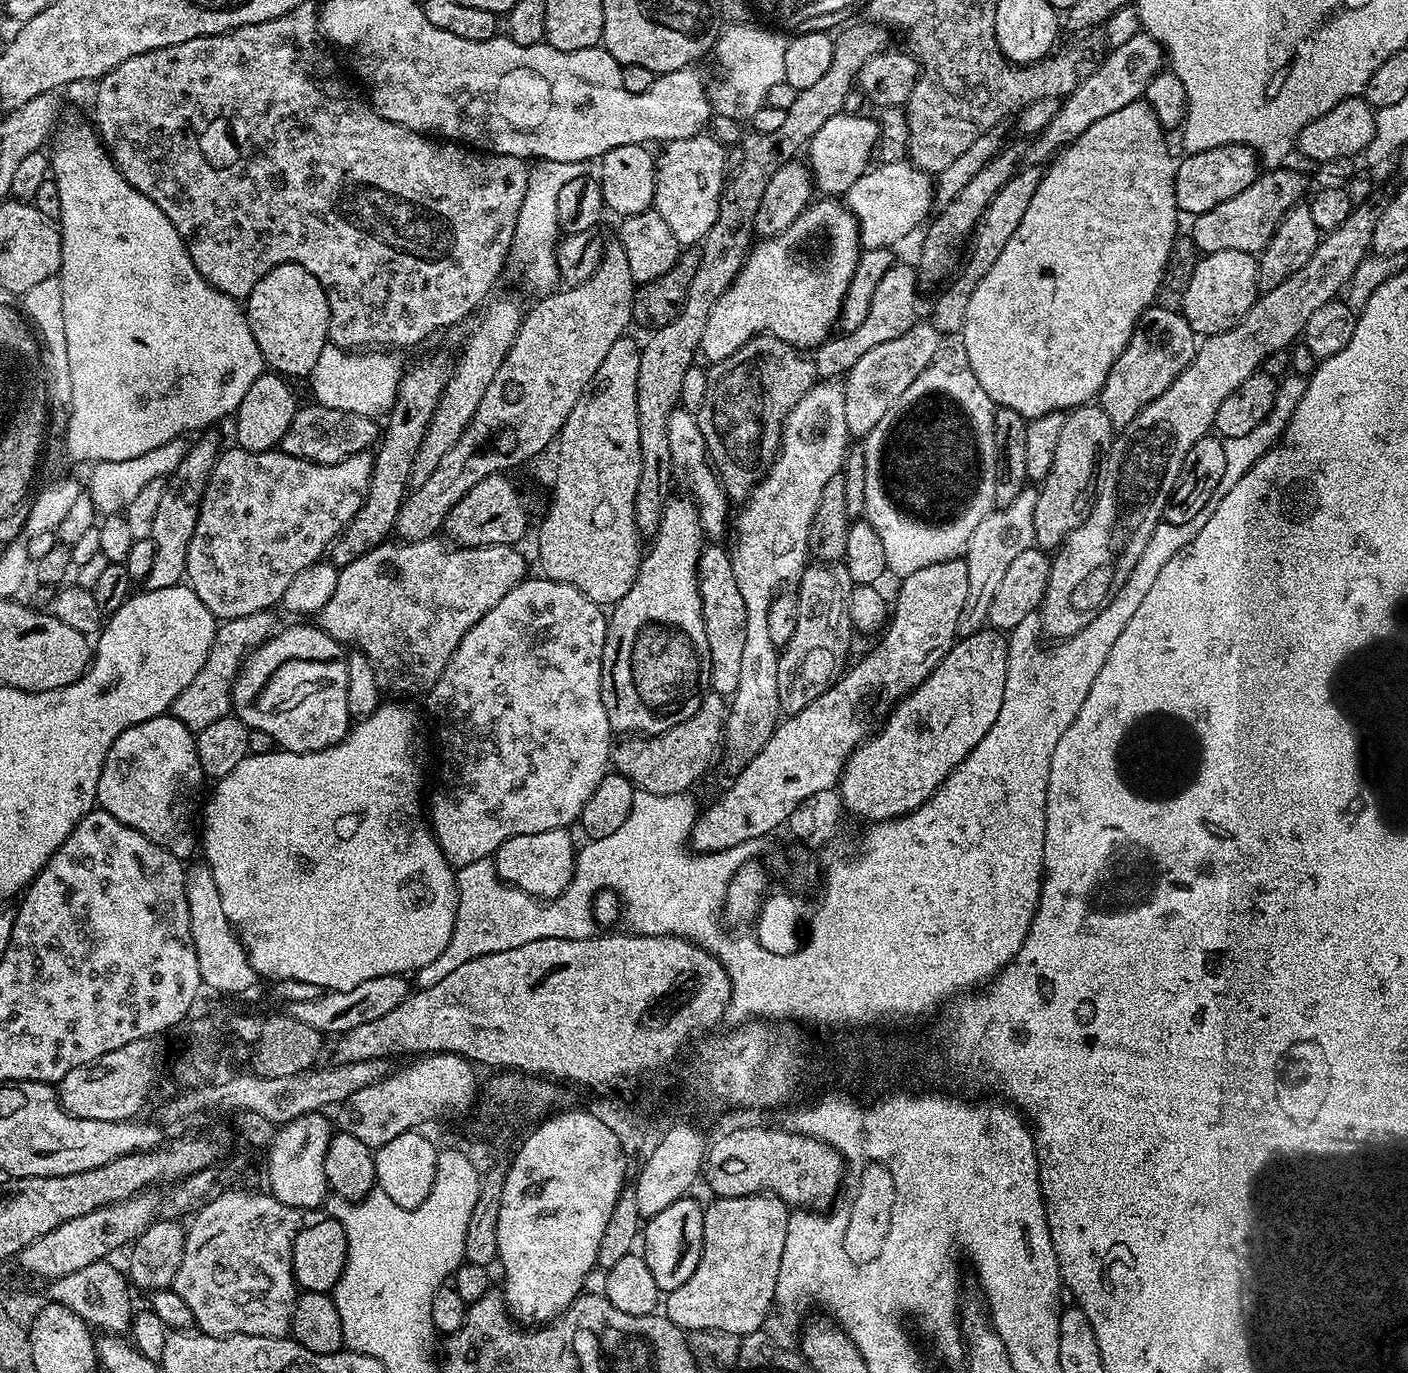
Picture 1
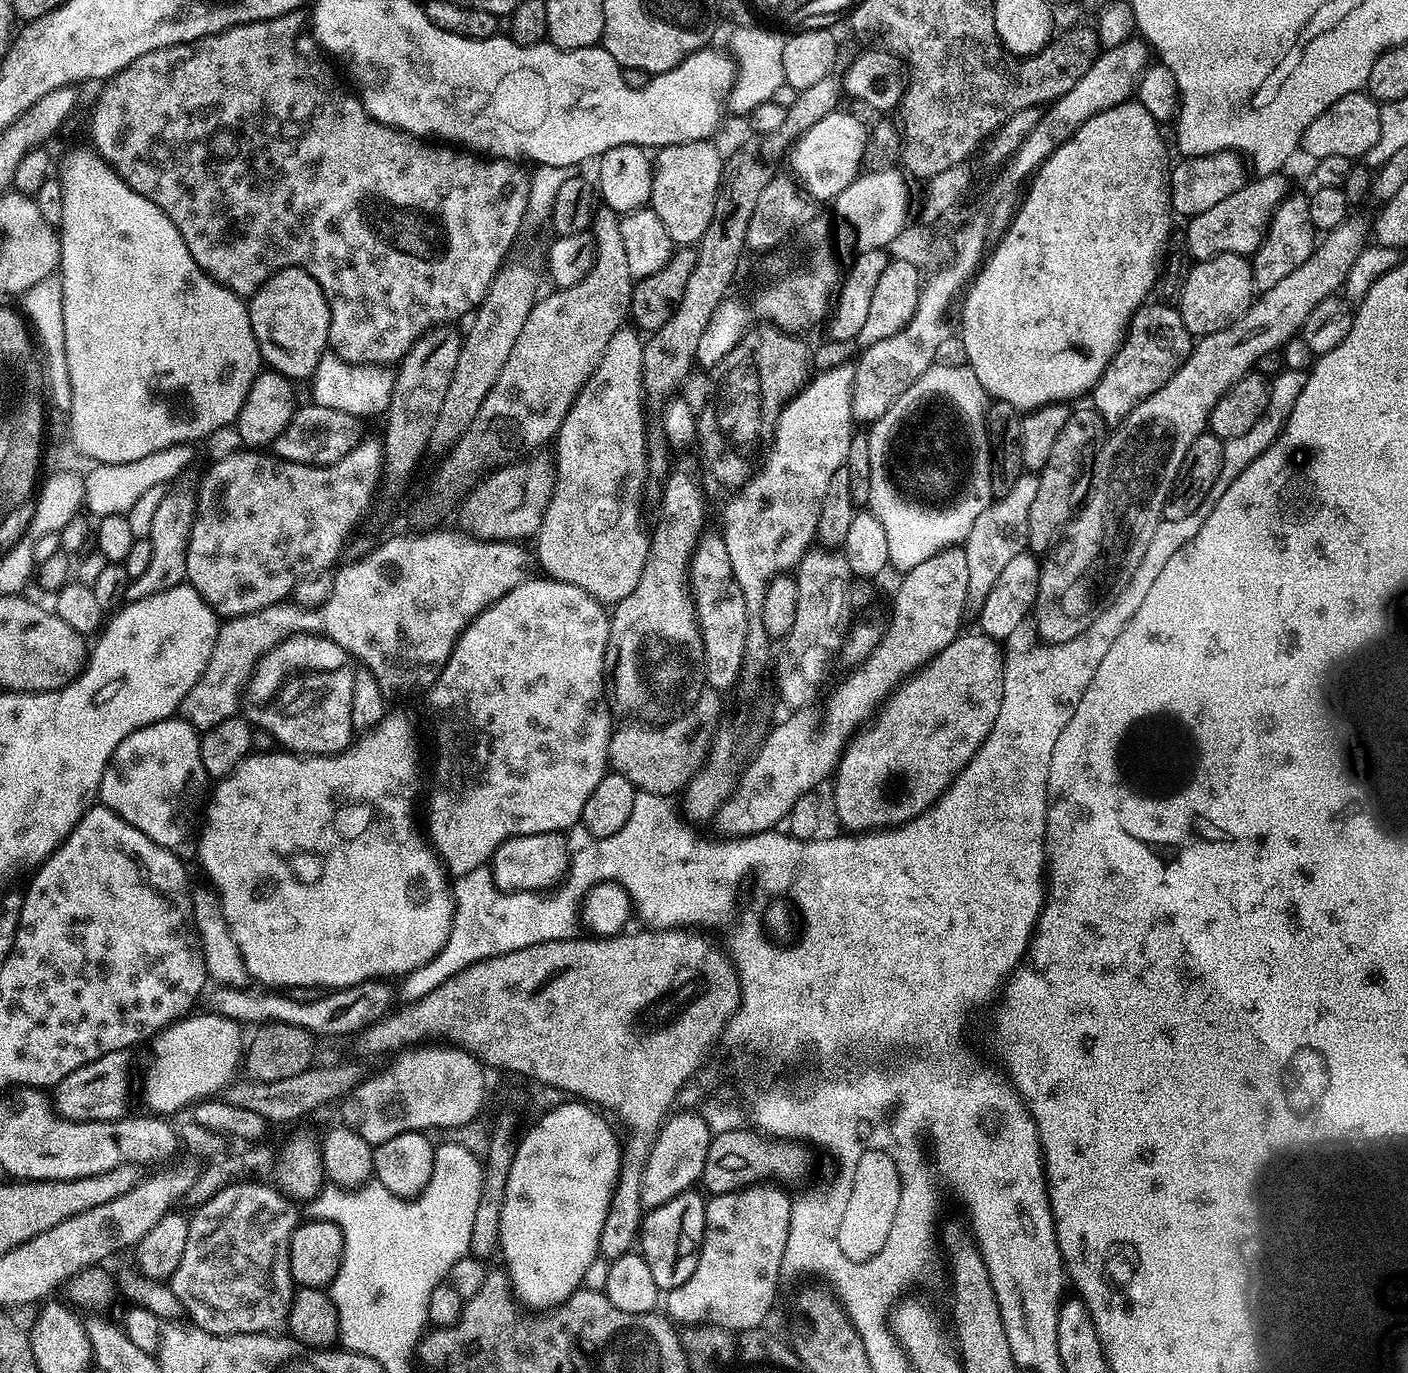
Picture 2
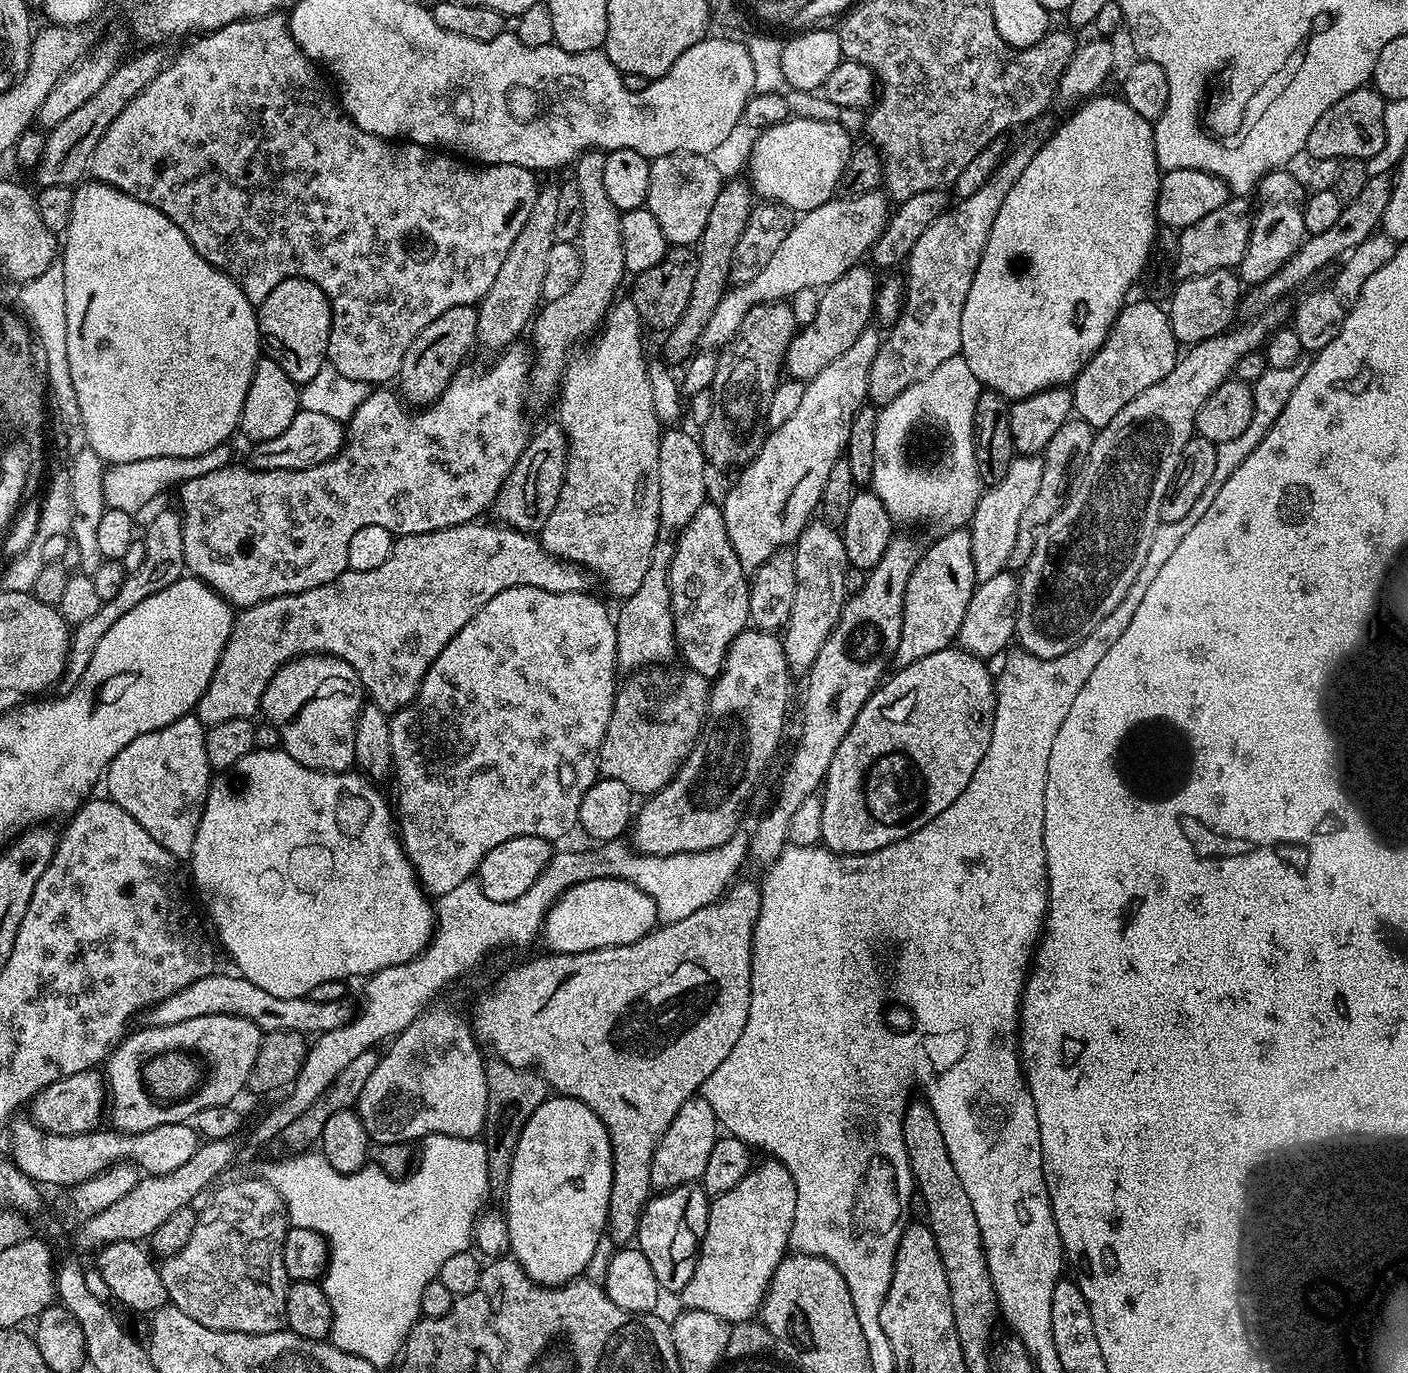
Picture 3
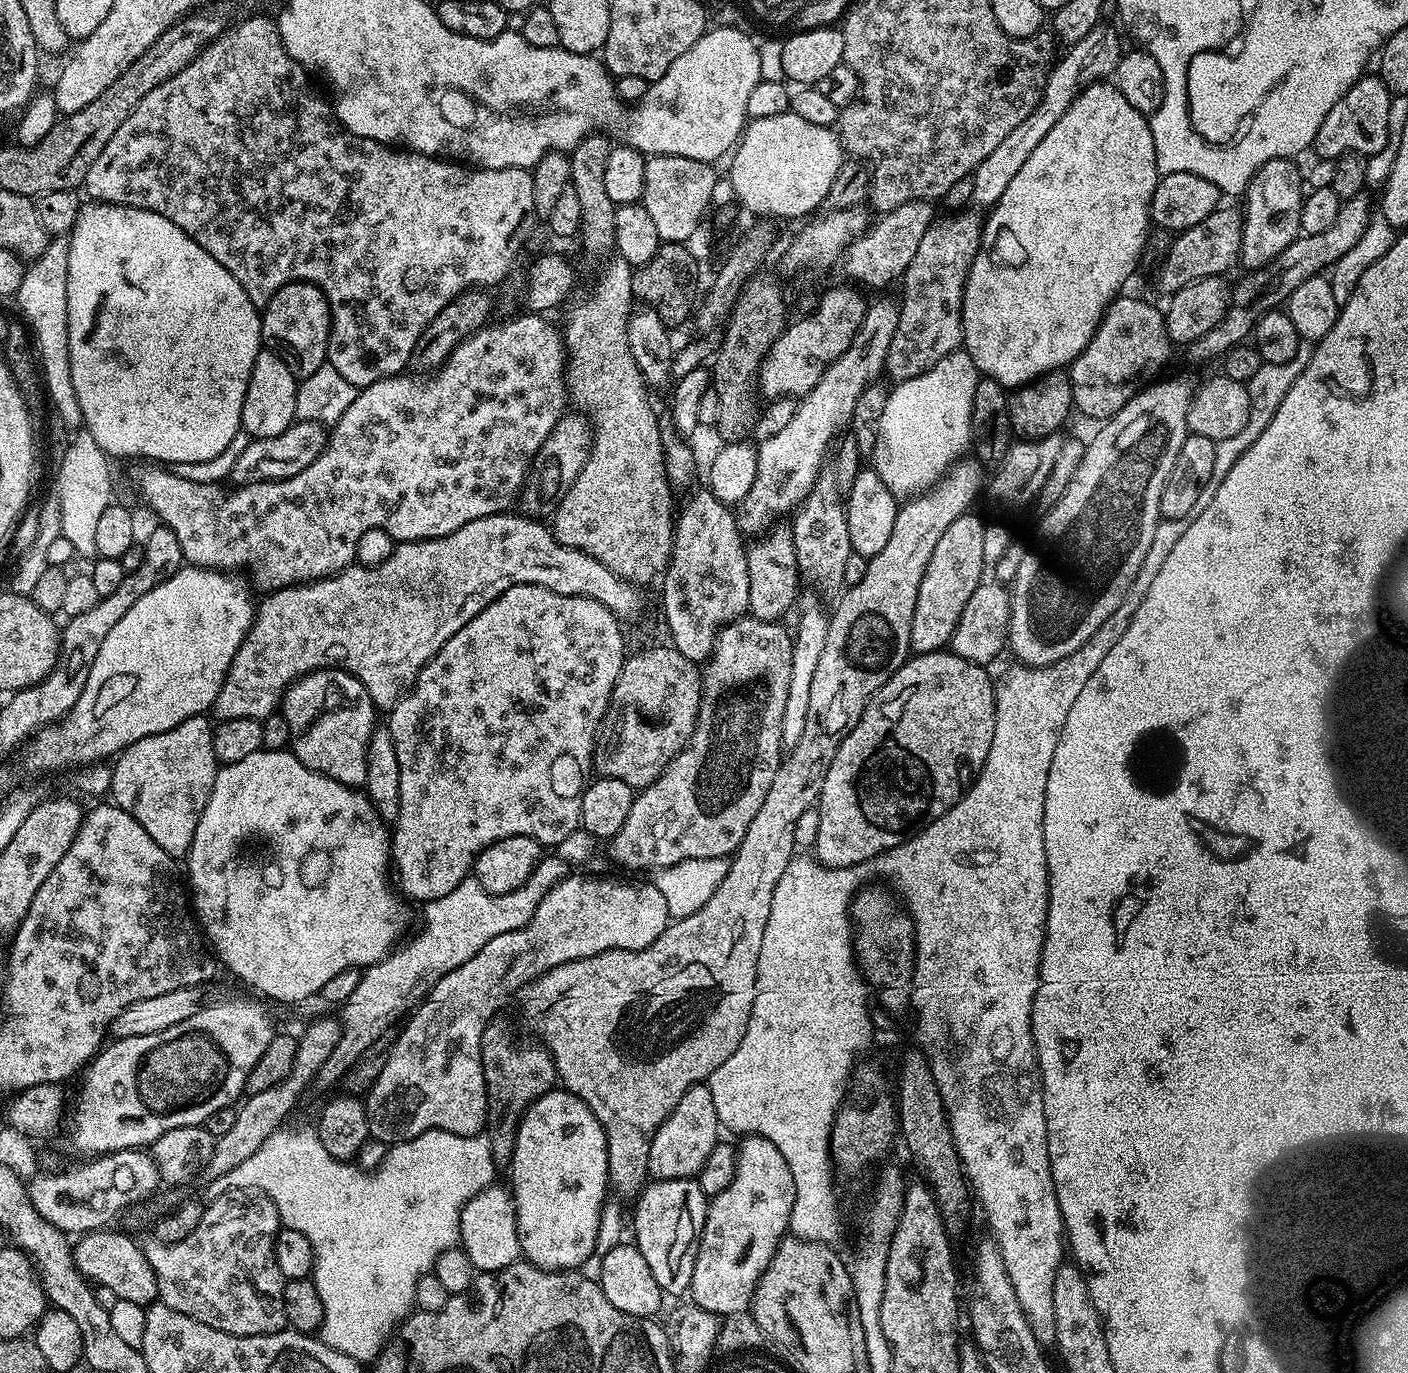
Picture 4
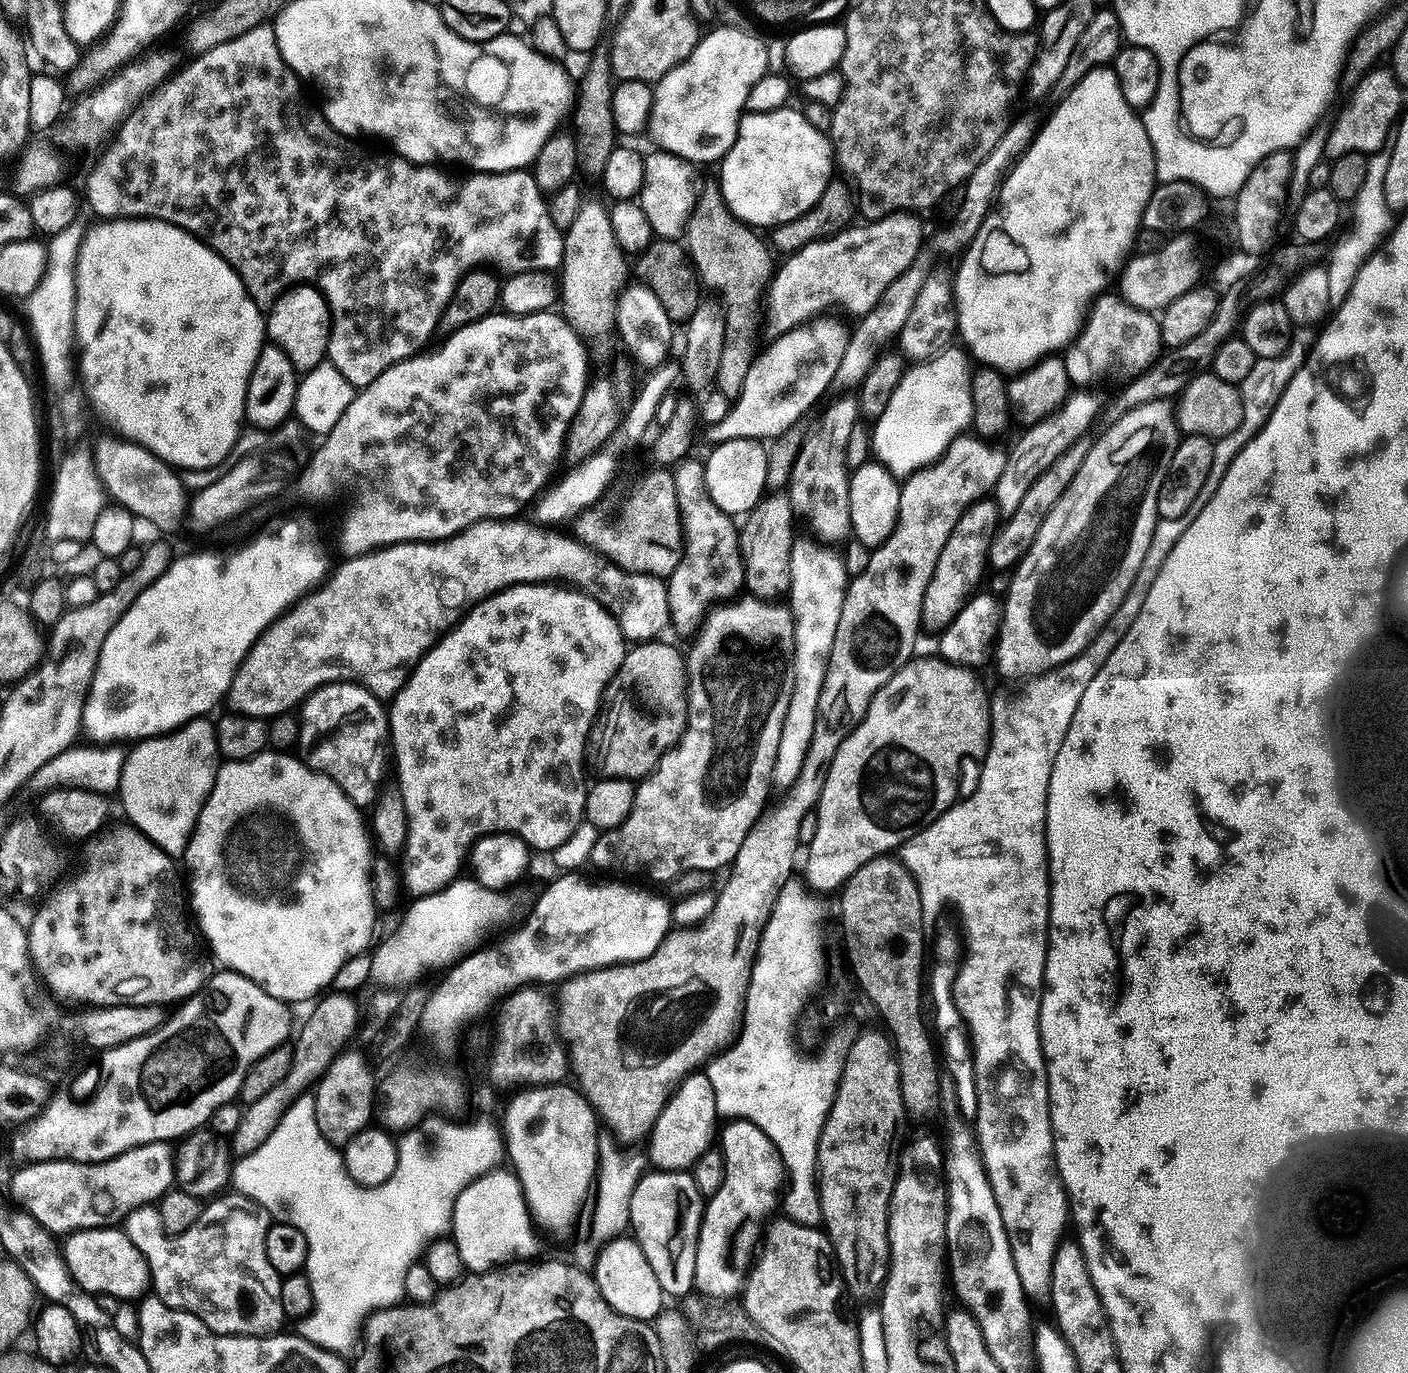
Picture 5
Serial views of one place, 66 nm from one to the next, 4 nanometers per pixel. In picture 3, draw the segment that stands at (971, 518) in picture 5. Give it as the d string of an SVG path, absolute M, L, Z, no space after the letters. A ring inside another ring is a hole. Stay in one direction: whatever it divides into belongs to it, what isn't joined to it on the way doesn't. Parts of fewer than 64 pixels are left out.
M967 527L950 528L941 531L941 536L927 549L920 553L920 561L910 574L910 582L906 584L904 613L902 614L902 638L896 651L895 663L903 666L913 664L926 654L934 654L943 648L953 647L954 641L960 635L962 618L966 618L966 606L970 606L970 598L977 586L974 570L974 554L972 553L972 533Z

